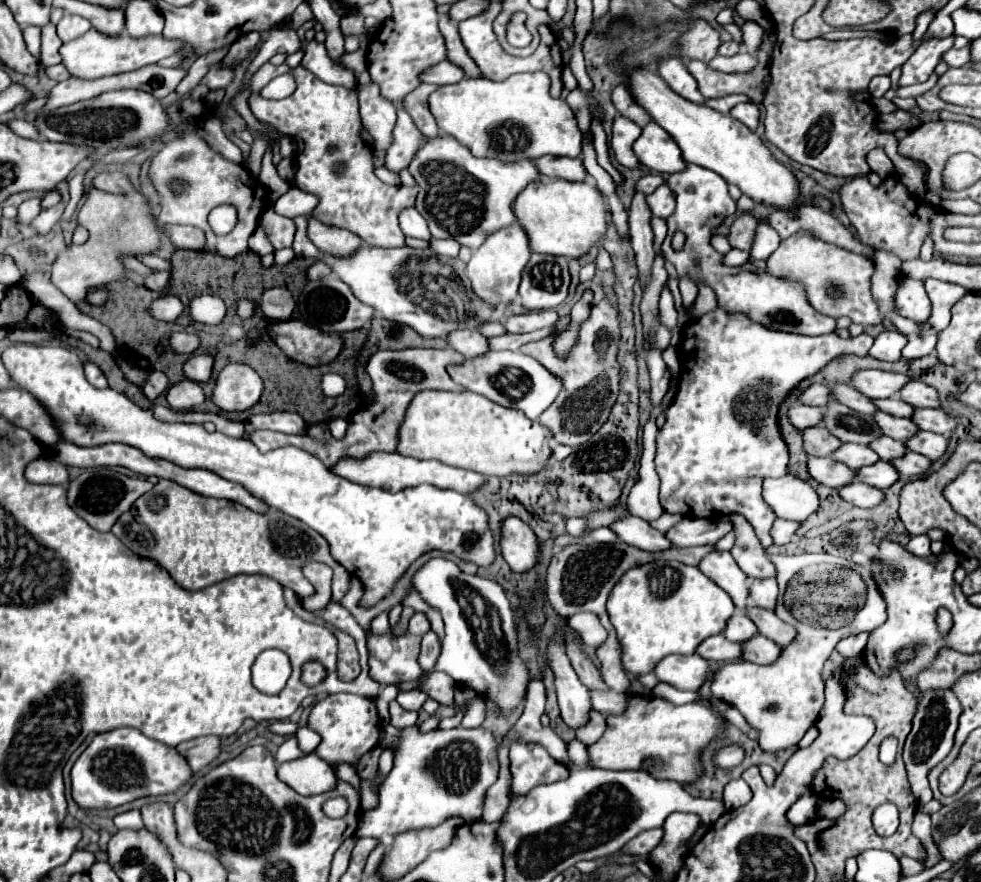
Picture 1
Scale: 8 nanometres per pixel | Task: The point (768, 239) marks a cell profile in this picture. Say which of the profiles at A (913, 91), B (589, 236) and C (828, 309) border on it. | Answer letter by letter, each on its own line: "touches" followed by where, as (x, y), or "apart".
A: apart
B: apart
C: touches (773, 250)

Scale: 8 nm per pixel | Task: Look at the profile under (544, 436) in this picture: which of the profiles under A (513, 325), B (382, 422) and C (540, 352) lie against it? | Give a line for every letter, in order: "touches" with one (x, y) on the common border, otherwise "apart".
A: apart
B: touches (411, 402)
C: touches (547, 427)

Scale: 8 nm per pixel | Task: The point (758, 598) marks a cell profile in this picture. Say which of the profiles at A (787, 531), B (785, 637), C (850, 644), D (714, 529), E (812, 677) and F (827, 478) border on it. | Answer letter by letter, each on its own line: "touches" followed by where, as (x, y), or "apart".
A: apart
B: touches (763, 608)
C: apart
D: apart
E: touches (778, 592)
F: apart

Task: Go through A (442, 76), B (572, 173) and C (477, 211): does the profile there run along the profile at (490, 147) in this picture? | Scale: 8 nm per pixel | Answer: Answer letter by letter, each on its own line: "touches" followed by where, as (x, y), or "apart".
A: touches (453, 83)
B: touches (557, 156)
C: touches (483, 157)

